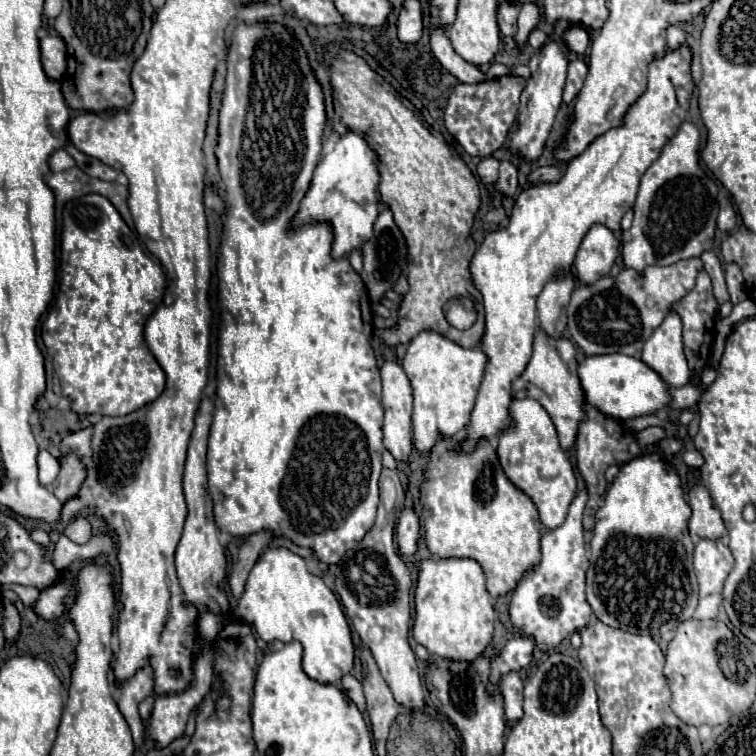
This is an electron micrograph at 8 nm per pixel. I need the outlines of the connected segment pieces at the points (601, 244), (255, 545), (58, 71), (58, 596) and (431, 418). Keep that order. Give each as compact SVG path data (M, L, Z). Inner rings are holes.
M594 224L586 232L574 260L578 280L582 284L594 284L602 276L606 276L614 260L618 258L618 252L620 242L614 232L610 232L610 228L606 228L604 224Z
M262 530L262 532L256 532L252 536L248 536L240 548L238 548L238 562L234 564L234 570L230 574L230 588L232 588L232 594L234 598L240 598L242 592L244 592L244 584L246 584L246 578L248 578L248 572L252 570L252 566L256 564L260 552L276 538L274 532L270 530Z
M42 36L40 58L48 78L60 80L66 72L66 46L60 36Z
M64 580L42 590L40 598L34 604L34 612L46 620L54 620L54 618L62 616L66 610L64 598L68 596L68 592L70 592L70 584Z
M424 330L412 338L402 360L402 368L412 386L412 430L416 450L430 452L438 440L438 434L450 438L468 426L486 362L488 358L480 348L464 348L432 330Z

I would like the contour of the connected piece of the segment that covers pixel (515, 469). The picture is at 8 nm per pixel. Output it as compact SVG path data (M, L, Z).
M514 400L510 404L510 420L512 426L504 428L498 436L500 464L510 482L534 500L540 512L540 522L546 528L558 528L558 524L566 520L568 506L576 496L576 474L572 462L558 444L558 434L548 412L536 400Z

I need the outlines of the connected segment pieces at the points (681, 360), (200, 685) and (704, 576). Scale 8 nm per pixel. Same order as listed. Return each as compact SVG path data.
M668 312L644 344L642 360L656 370L670 388L680 388L690 382L692 372L682 348L682 320L676 312Z
M204 652L196 660L194 668L196 674L200 674L200 682L194 682L180 694L156 696L150 720L146 724L146 734L150 740L154 740L154 746L158 750L166 748L172 740L182 736L190 712L208 692L212 680L212 652Z
M700 540L694 548L694 570L700 584L700 596L722 592L722 584L734 566L728 546L720 540Z

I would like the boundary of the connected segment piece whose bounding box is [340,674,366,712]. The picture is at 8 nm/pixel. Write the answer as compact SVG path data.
M346 674L342 676L342 690L350 696L350 700L364 712L366 710L366 702L364 702L364 694L362 694L362 684L354 678L354 674Z

